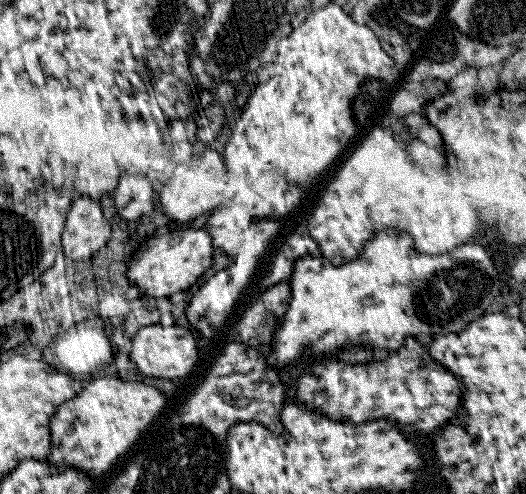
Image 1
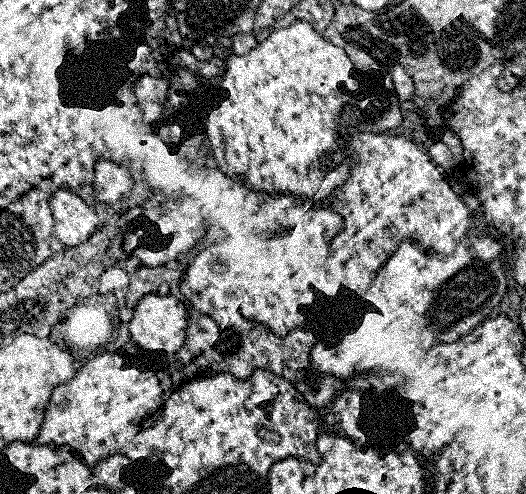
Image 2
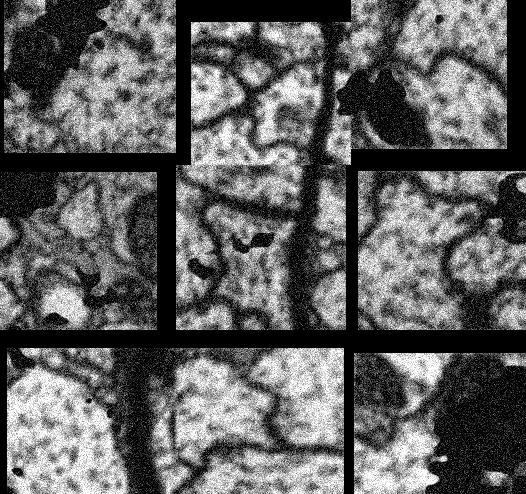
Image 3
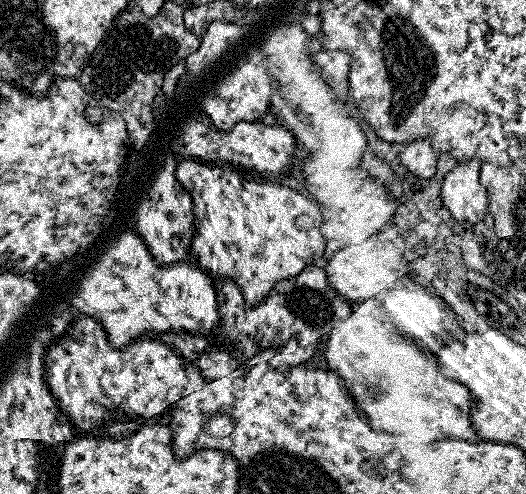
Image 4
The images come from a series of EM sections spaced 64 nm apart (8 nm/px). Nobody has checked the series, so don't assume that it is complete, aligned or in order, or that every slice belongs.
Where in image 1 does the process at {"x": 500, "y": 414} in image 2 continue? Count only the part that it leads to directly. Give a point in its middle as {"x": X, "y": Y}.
{"x": 518, "y": 408}

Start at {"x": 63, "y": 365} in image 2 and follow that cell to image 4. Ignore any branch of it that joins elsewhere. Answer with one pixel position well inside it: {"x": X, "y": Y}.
{"x": 520, "y": 398}

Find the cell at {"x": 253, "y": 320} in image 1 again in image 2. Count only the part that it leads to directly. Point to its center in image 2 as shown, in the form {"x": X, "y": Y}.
{"x": 230, "y": 342}

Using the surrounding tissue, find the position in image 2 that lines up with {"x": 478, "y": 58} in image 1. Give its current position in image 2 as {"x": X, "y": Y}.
{"x": 498, "y": 63}

